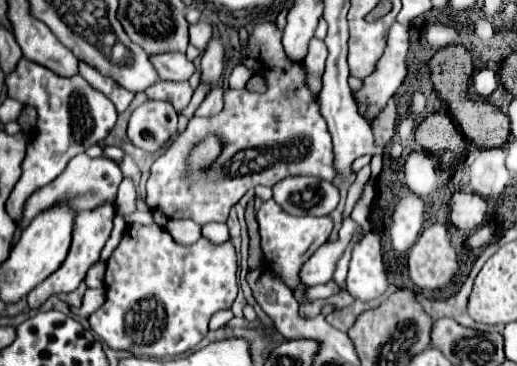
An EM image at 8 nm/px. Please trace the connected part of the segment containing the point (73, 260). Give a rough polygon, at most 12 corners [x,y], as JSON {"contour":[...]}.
{"contour":[[114,206],[82,212],[72,246],[50,282],[28,294],[38,308],[78,288],[106,244]]}

